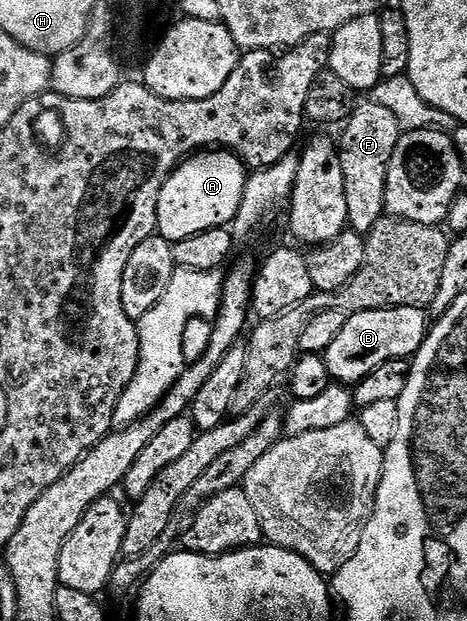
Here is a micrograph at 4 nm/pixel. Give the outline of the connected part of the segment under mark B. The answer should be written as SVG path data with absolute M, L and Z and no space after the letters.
M397 306L381 310L365 310L348 315L345 326L328 346L325 359L332 381L344 386L358 386L377 366L390 360L414 357L429 331L429 319L422 307Z

